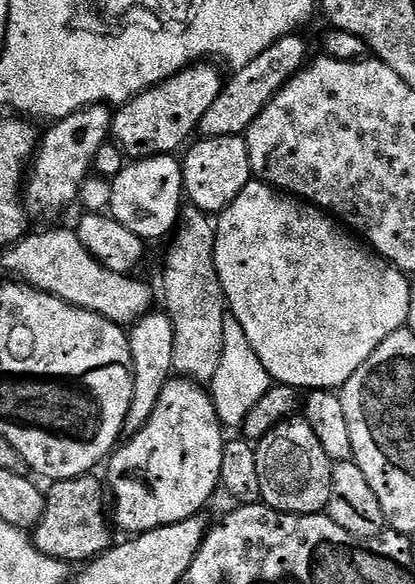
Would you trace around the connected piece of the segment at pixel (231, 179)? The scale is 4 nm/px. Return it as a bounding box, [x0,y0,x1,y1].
[182,135,253,213]

